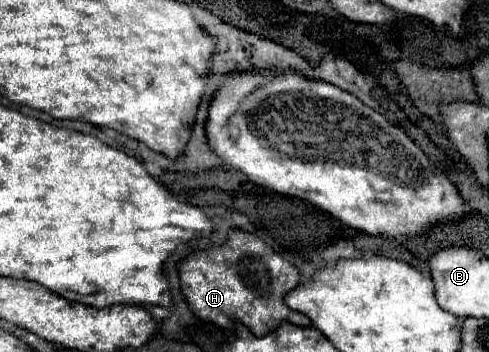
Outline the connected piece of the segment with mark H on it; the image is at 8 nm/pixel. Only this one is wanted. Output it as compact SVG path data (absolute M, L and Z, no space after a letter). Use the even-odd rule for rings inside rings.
M232 228L226 236L226 240L218 246L210 246L202 252L190 254L184 260L178 262L178 274L180 274L180 284L182 284L182 294L188 302L188 306L192 308L192 312L198 318L204 318L220 328L232 328L232 320L242 322L250 332L254 332L256 336L264 336L270 330L276 330L280 322L288 320L292 324L298 326L310 326L310 320L294 310L290 310L284 304L284 294L290 292L292 288L296 288L296 284L300 282L300 274L298 270L284 260L282 256L278 256L272 248L268 248L258 236L240 230L240 228Z

